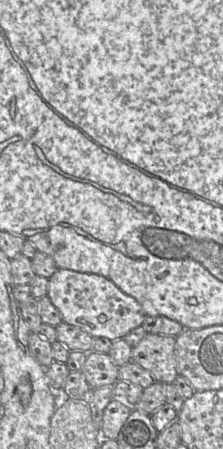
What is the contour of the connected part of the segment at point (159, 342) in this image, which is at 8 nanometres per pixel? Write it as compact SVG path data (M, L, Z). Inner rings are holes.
M147 333L132 348L131 361L147 370L155 382L171 384L177 378L176 336Z

